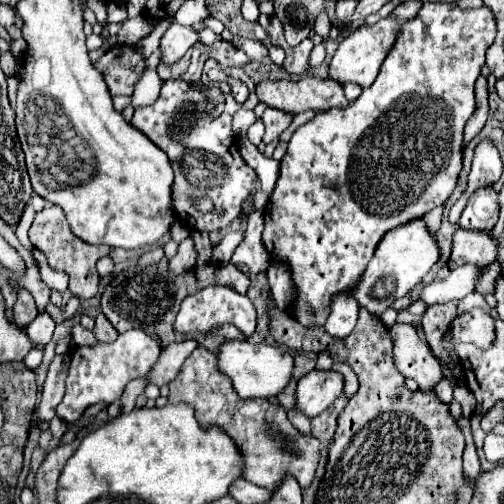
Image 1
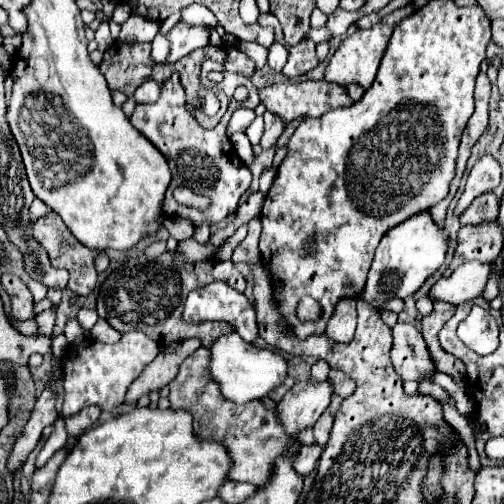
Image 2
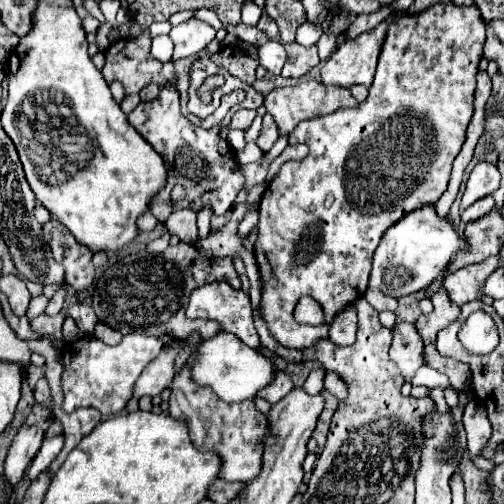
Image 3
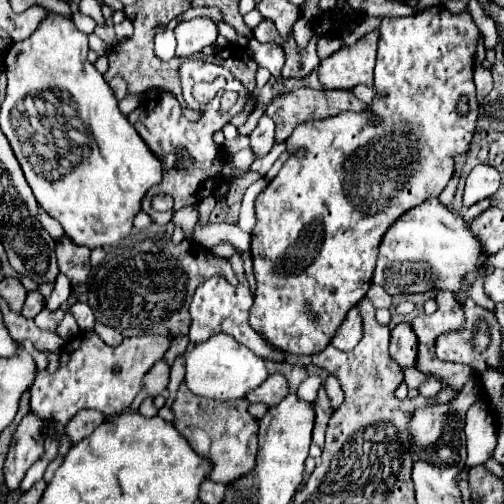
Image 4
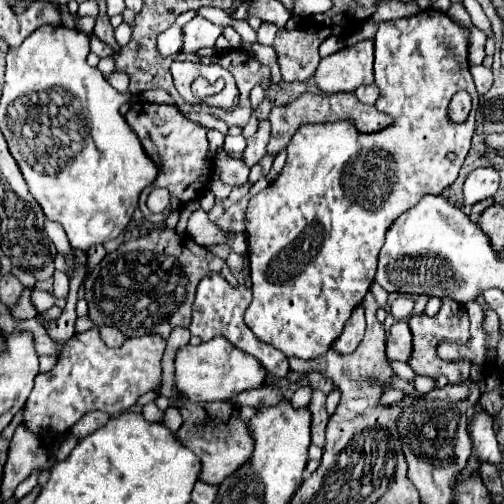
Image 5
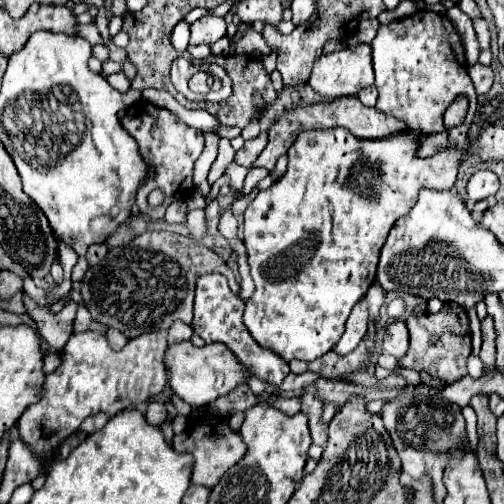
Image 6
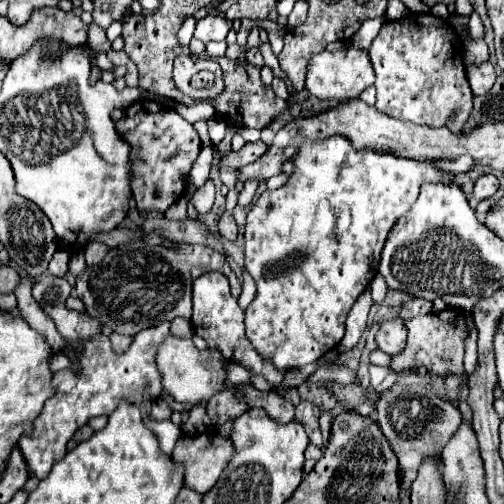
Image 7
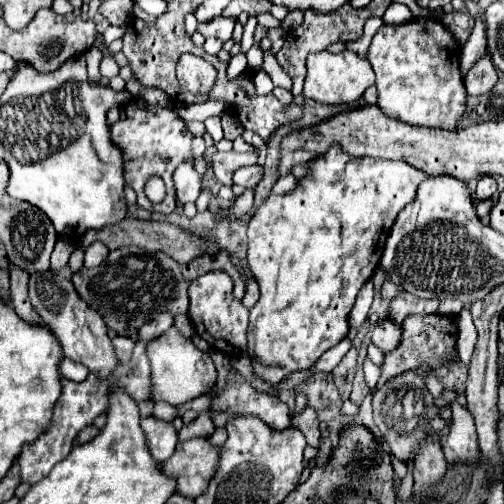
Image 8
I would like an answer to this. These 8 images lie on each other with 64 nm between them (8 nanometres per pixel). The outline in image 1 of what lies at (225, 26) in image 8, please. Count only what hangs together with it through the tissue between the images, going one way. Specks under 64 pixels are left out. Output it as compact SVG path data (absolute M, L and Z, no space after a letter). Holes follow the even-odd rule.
M172 24L164 32L164 36L160 40L160 52L162 52L160 62L168 64L168 66L174 64L174 62L178 62L186 54L186 50L192 44L196 44L196 42L200 42L200 38L198 38L198 34L190 26Z

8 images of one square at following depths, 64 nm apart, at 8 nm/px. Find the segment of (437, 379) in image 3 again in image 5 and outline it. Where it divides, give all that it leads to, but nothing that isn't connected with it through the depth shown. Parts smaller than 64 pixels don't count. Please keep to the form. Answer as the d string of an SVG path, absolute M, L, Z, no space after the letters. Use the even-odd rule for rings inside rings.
M390 362L390 366L392 366L392 370L402 378L402 380L408 380L410 384L414 384L414 380L416 380L416 374L414 374L414 370L408 366L408 364L400 364L400 362Z

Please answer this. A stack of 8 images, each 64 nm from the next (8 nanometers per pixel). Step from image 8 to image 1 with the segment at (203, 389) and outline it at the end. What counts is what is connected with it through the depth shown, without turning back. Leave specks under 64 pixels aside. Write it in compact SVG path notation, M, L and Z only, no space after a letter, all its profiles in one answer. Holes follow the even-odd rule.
M232 340L220 346L218 368L230 376L240 398L270 398L270 396L278 396L288 386L294 370L294 358L290 352L278 346Z

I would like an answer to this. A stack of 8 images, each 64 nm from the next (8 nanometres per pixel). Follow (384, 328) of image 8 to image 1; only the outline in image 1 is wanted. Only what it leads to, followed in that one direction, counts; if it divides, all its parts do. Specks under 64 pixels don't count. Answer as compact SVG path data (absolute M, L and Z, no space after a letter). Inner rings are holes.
M394 324L390 328L394 342L396 368L406 378L414 378L424 392L434 392L434 386L442 380L442 366L434 358L426 342L422 342L410 324Z

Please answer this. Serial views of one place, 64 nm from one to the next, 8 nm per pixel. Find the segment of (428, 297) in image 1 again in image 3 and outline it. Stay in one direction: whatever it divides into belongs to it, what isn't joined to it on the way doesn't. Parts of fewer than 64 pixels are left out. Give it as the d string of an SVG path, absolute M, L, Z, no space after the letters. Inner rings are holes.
M498 256L496 258L488 258L480 264L468 264L452 274L448 274L442 280L442 288L448 290L448 298L462 306L466 302L478 300L484 294L484 282L486 278L496 270L498 266Z

